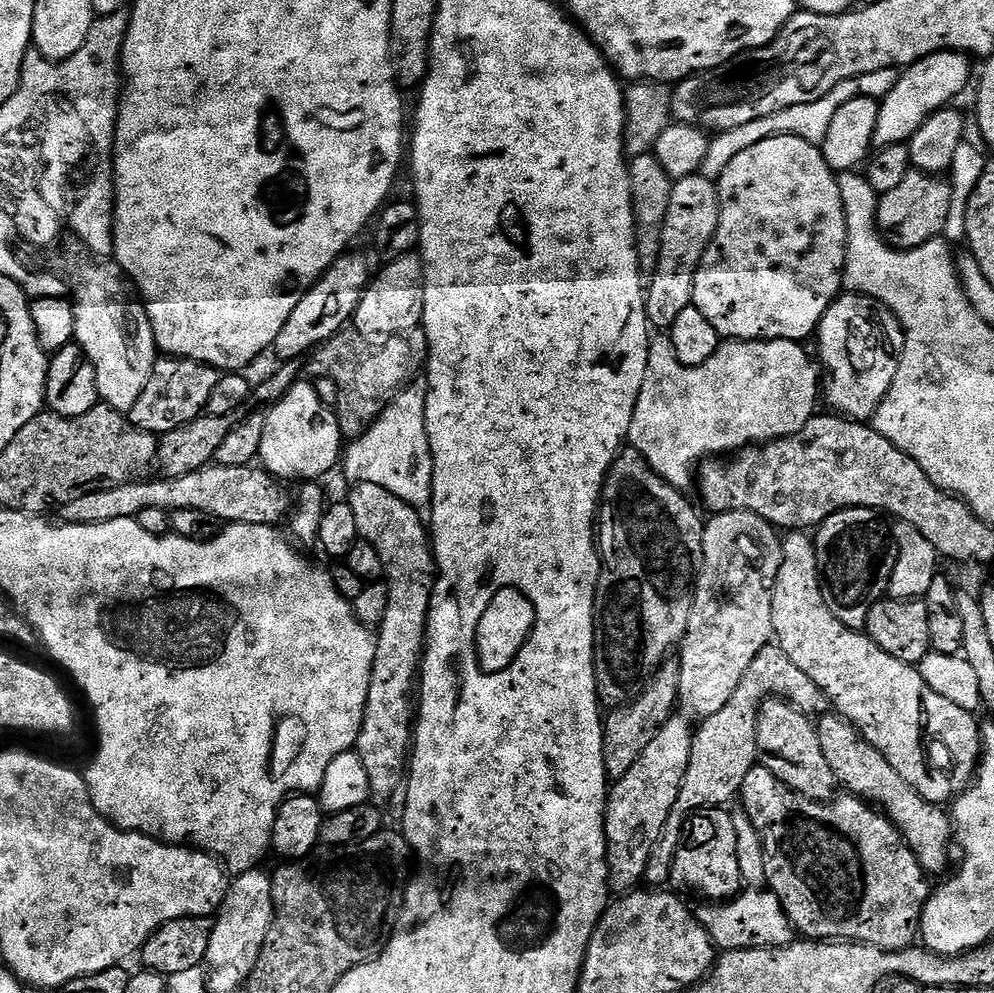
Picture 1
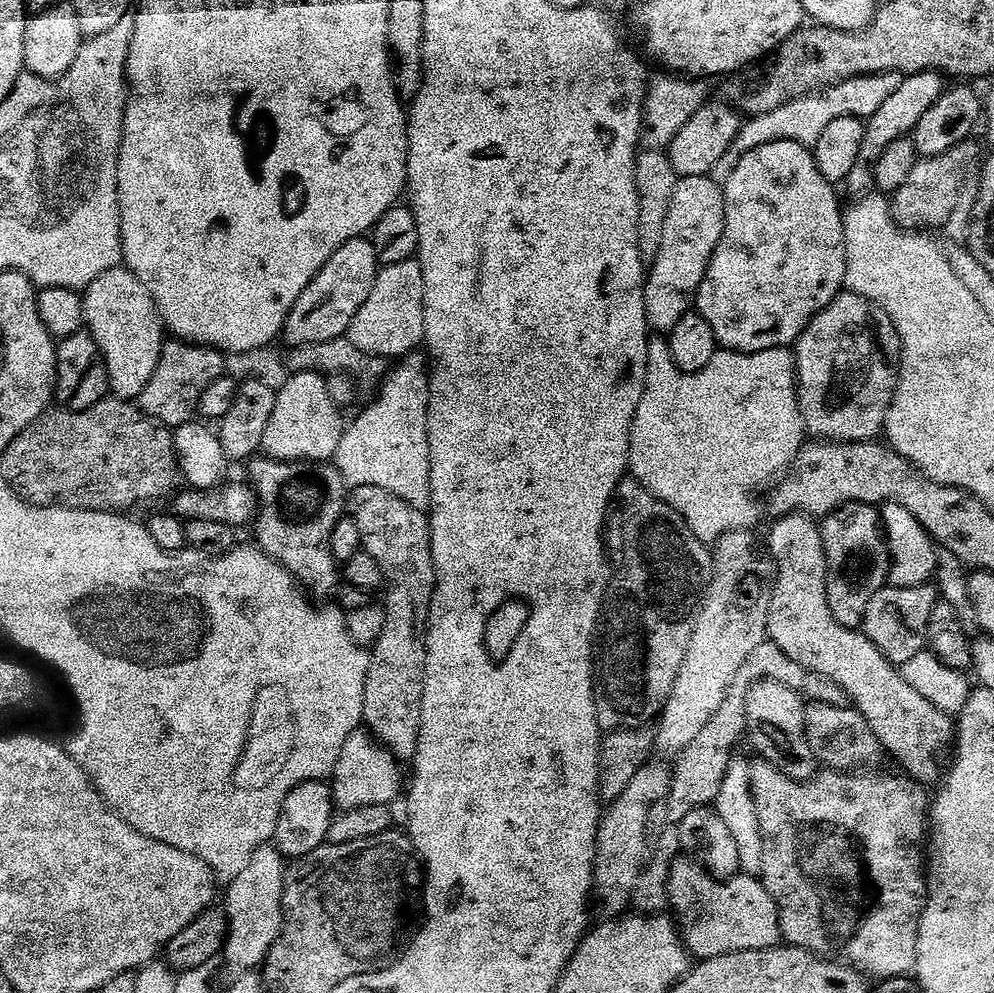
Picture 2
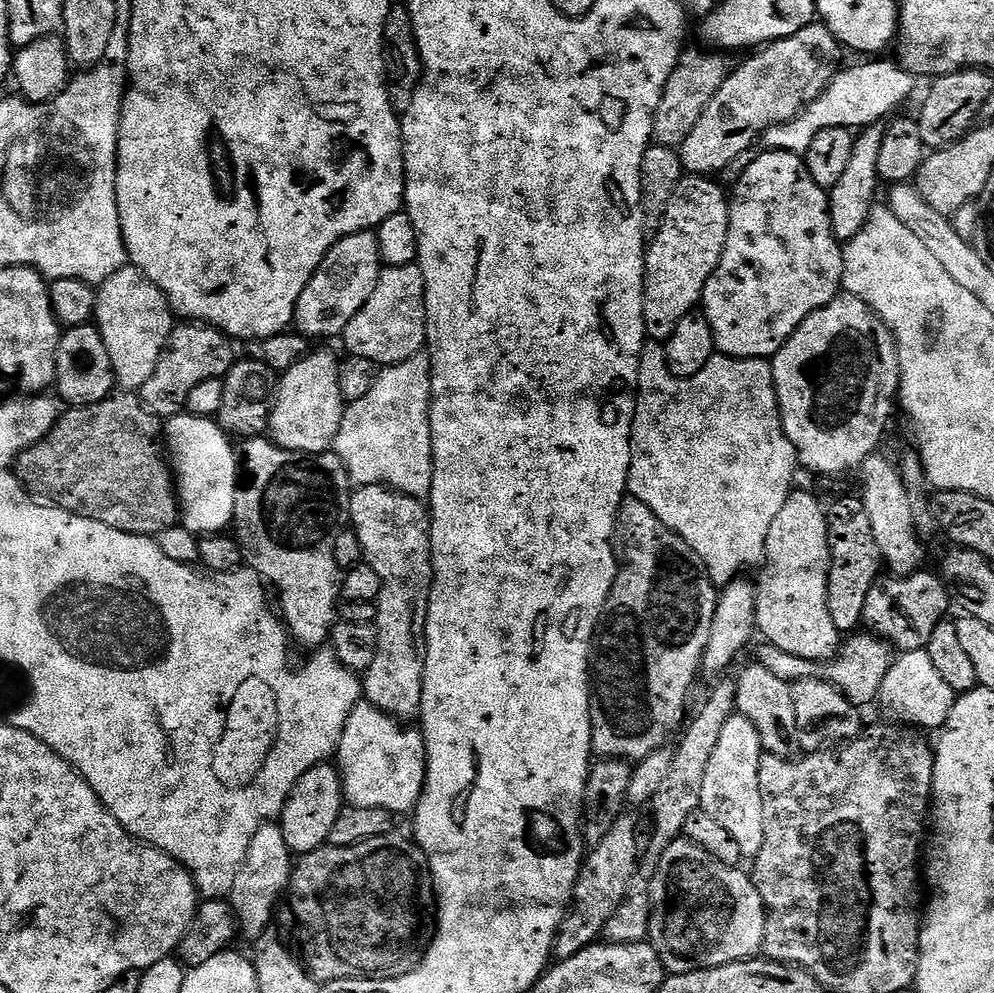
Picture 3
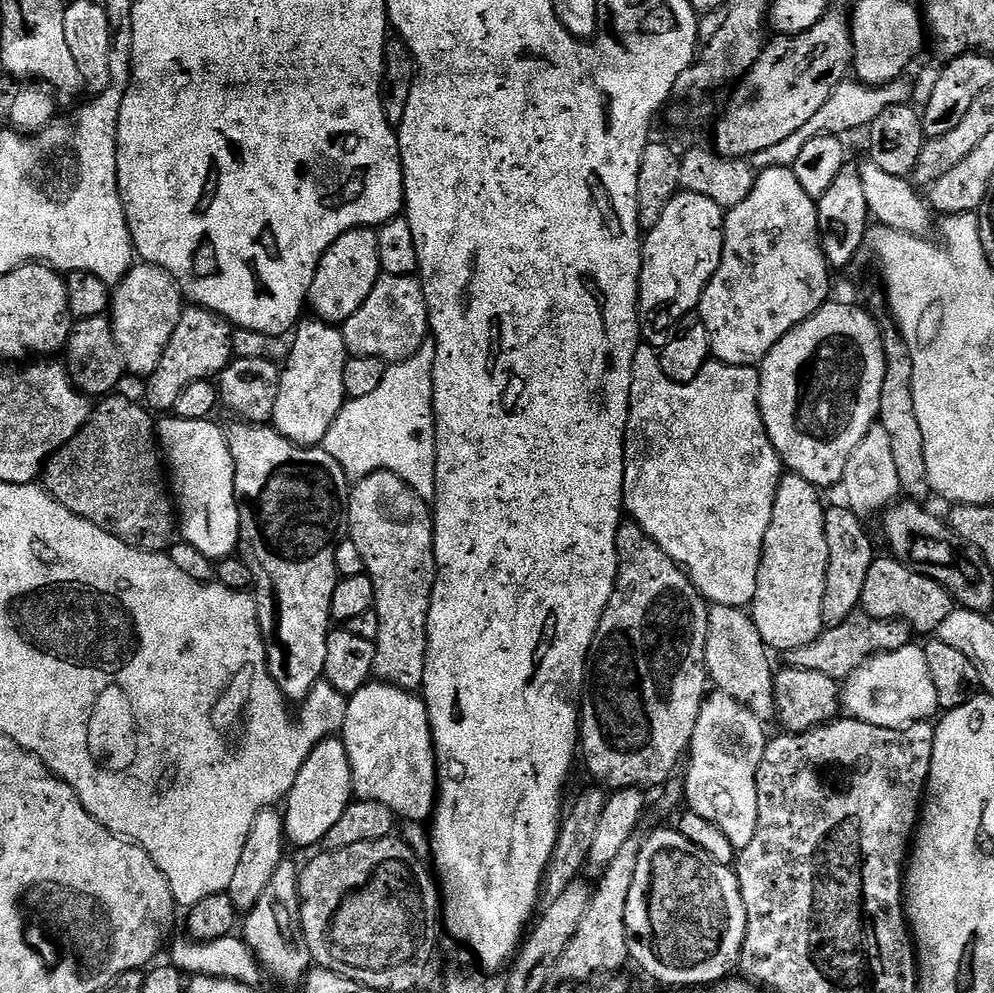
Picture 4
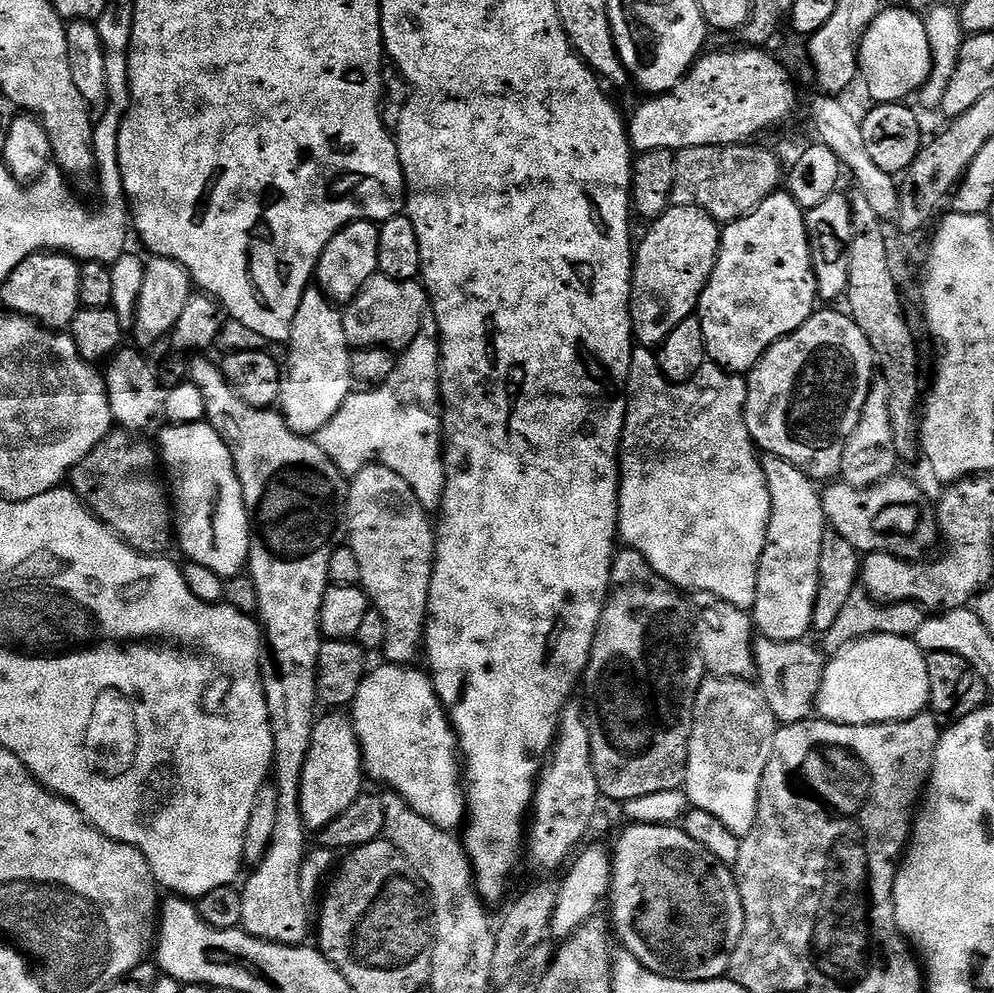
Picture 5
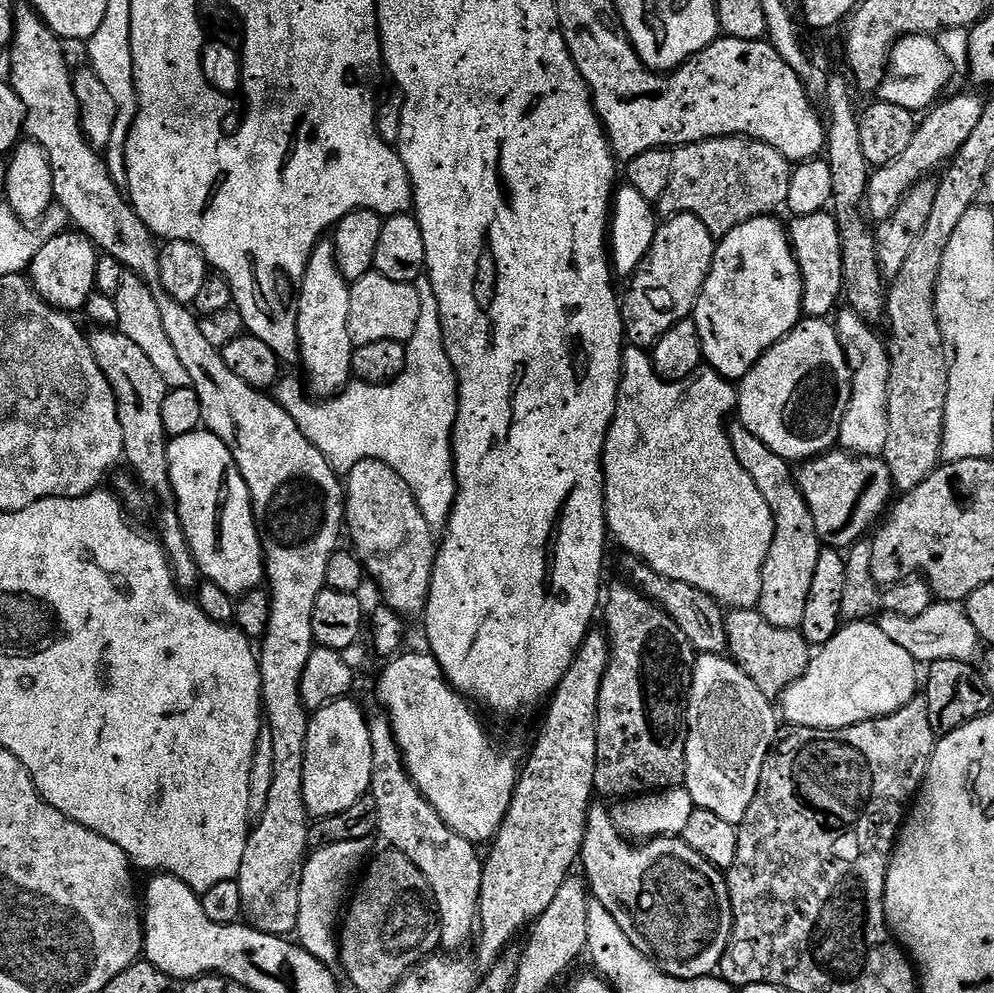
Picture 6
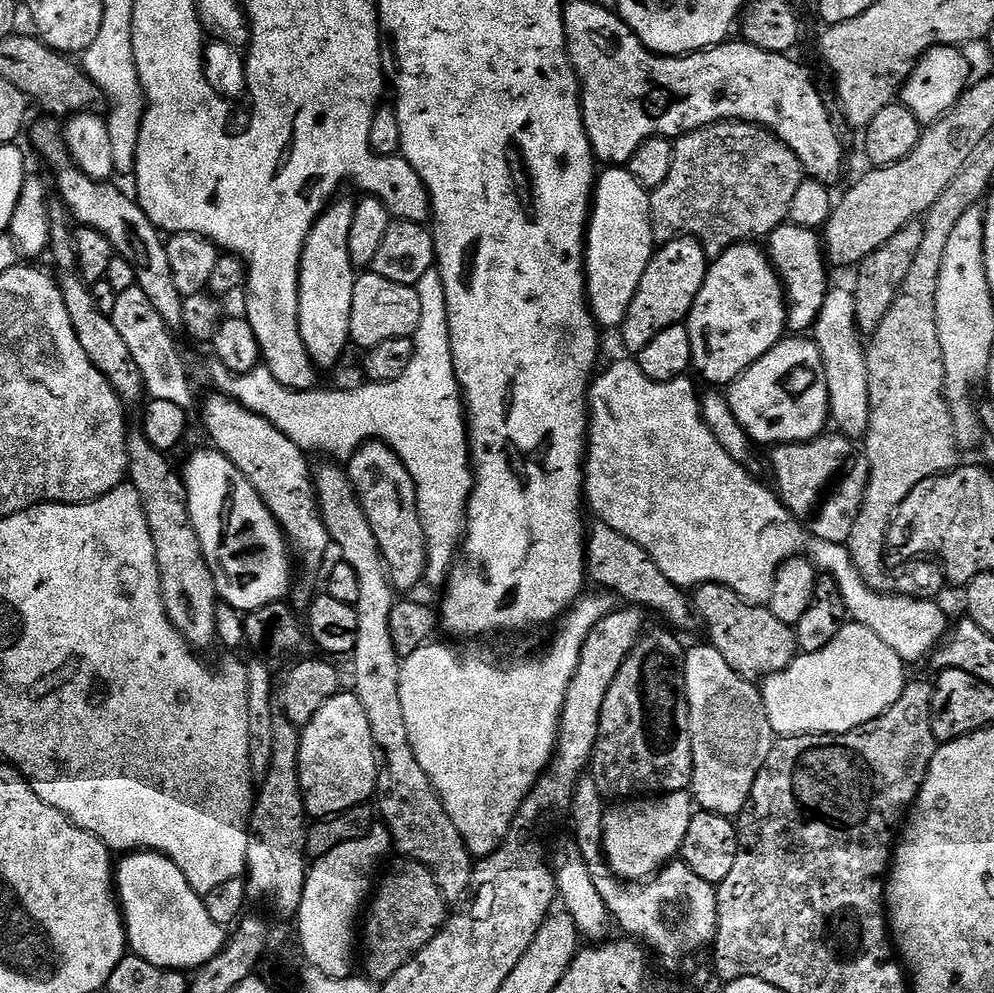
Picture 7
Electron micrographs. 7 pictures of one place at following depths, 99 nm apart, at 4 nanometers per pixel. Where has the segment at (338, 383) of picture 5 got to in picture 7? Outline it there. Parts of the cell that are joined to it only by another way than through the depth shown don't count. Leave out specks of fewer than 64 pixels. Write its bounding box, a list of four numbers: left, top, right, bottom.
[300,199,358,370]

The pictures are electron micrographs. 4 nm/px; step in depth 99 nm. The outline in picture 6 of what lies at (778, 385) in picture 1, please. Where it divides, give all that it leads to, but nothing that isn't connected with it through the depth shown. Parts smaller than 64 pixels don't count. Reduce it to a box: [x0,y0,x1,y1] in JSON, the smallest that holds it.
[604,347,774,609]

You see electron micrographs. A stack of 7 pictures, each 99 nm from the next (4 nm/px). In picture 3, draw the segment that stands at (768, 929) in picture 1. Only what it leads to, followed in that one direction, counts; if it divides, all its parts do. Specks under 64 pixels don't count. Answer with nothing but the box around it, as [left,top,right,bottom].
[647,838,768,973]

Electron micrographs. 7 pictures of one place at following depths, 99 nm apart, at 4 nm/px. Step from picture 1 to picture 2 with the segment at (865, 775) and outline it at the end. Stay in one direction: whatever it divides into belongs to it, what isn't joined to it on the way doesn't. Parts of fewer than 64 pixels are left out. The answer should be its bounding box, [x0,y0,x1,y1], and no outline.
[805,703,885,772]

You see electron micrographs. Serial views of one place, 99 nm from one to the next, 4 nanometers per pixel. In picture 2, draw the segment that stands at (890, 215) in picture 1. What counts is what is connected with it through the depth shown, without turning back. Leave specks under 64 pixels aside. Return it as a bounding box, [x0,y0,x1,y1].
[890,142,976,230]

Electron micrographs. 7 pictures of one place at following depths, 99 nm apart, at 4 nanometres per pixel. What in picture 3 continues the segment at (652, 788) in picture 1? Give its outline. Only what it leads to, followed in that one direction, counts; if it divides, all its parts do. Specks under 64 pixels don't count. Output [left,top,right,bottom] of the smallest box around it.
[554,814,640,961]

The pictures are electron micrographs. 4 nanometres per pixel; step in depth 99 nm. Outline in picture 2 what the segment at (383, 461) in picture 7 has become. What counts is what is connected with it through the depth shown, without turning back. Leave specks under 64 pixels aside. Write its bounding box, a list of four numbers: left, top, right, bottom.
[350,484,436,762]

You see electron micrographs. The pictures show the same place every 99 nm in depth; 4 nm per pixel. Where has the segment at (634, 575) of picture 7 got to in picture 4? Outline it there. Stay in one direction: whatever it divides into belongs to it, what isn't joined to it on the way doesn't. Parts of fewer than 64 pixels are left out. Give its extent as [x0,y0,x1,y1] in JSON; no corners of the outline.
[704,604,776,717]

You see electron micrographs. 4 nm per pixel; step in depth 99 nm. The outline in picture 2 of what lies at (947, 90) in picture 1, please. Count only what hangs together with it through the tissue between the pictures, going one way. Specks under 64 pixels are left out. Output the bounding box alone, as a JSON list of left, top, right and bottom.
[846,72,946,198]

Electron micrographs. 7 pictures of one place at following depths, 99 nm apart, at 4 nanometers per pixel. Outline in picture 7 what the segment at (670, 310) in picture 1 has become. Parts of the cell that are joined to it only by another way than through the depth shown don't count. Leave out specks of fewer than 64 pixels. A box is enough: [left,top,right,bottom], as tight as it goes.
[622,236,710,354]

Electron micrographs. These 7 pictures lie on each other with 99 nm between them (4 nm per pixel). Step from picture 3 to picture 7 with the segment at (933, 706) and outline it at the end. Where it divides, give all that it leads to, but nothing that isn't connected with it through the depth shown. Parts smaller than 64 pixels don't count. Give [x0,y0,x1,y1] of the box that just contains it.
[762,622,906,738]

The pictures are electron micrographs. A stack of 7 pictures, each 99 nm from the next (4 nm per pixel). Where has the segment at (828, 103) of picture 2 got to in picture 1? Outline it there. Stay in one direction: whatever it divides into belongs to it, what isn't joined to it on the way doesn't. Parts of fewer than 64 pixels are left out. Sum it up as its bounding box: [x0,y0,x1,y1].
[699,68,900,181]

